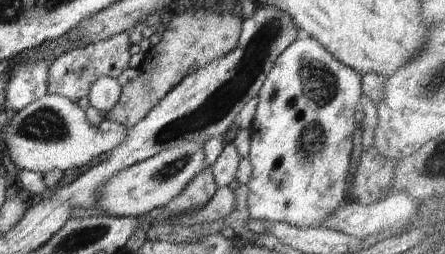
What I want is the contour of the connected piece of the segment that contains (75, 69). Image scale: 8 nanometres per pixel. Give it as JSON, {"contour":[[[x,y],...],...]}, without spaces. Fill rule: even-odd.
{"contour":[[[119,33],[94,45],[81,48],[73,48],[69,52],[59,55],[48,70],[48,94],[61,95],[69,98],[71,102],[78,103],[83,97],[87,97],[90,88],[99,77],[118,76],[128,67],[132,44],[129,43],[128,33]]]}

